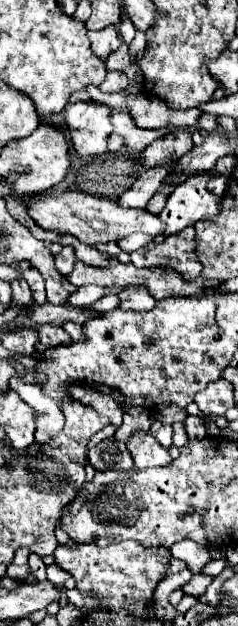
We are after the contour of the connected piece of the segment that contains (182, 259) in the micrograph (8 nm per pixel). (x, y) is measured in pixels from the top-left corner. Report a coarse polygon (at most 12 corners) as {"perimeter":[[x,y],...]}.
{"perimeter":[[195,226],[131,252],[137,268],[169,266],[193,280],[203,266]]}

